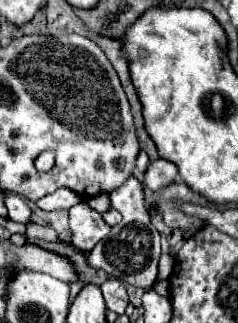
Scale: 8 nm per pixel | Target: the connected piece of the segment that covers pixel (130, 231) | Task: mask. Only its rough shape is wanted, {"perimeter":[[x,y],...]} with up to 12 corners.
{"perimeter":[[142,183],[110,193],[122,221],[92,249],[92,267],[150,289],[160,231]]}

